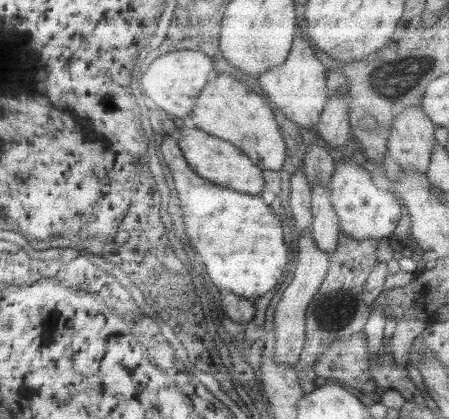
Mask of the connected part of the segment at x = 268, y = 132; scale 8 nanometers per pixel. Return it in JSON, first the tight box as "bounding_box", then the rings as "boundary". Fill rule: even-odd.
{"bounding_box":[189,73,286,172],"boundary":[[[219,73],[201,89],[189,117],[195,129],[228,141],[262,170],[278,172],[282,168],[286,147],[269,101],[263,95],[253,93],[245,83]]]}

